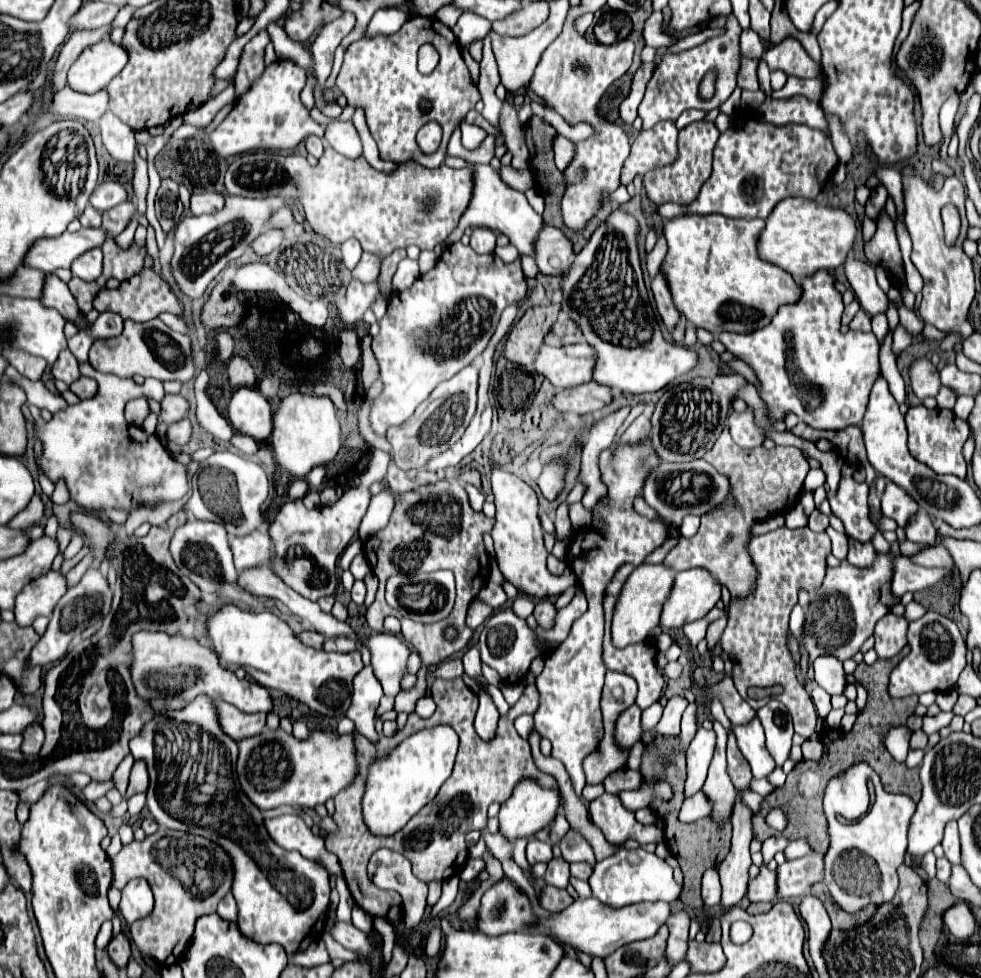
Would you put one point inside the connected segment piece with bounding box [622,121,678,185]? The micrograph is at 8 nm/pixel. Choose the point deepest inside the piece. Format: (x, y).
(656, 147)

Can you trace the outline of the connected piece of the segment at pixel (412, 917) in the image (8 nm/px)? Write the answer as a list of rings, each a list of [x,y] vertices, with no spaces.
[[[378,849],[368,861],[368,879],[378,889],[394,889],[400,893],[404,901],[404,923],[412,933],[424,915],[428,886],[412,875],[408,859],[394,851]]]

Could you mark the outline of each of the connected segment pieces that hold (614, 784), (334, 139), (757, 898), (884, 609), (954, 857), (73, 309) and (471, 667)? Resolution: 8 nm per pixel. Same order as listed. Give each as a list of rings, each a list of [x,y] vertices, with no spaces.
[[[628,767],[624,769],[618,769],[616,773],[610,773],[602,785],[604,785],[604,791],[606,793],[620,793],[620,791],[626,791],[626,789],[636,789],[642,781],[642,775],[638,771],[632,771]]]
[[[330,121],[324,127],[324,139],[338,153],[356,159],[362,155],[362,143],[352,121]]]
[[[764,863],[760,867],[758,877],[750,879],[746,899],[750,903],[760,903],[760,901],[774,901],[774,897],[776,897],[776,871],[770,871]]]
[[[898,541],[890,543],[890,551],[886,555],[876,553],[876,559],[870,567],[856,567],[850,565],[846,559],[840,561],[838,567],[828,567],[828,575],[824,577],[824,585],[816,591],[810,603],[810,625],[806,633],[804,621],[804,649],[810,657],[808,679],[814,679],[812,661],[820,655],[832,653],[832,657],[840,657],[840,661],[850,659],[854,653],[860,651],[864,641],[872,635],[872,629],[880,617],[890,613],[890,609],[900,601],[892,593],[892,575],[894,575],[894,559],[900,555]]]
[[[952,821],[952,823],[946,825],[946,833],[944,833],[942,847],[944,847],[946,859],[948,859],[952,865],[958,865],[958,863],[960,863],[960,839],[958,839],[956,821]]]
[[[46,275],[44,279],[44,293],[40,297],[40,303],[48,309],[56,309],[64,319],[70,319],[78,323],[78,329],[86,329],[84,317],[80,315],[80,309],[76,305],[76,299],[68,291],[68,285],[62,283],[56,275]]]
[[[474,645],[466,649],[466,653],[464,653],[464,657],[462,657],[462,663],[464,663],[464,671],[466,671],[470,677],[476,677],[478,681],[486,683],[486,679],[480,675],[482,663],[480,663],[480,653],[478,653],[478,649],[476,649]]]

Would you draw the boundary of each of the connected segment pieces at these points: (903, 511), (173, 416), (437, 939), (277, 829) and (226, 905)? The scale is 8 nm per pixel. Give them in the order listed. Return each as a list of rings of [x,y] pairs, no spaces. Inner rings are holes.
[[[888,483],[882,493],[882,511],[902,527],[908,523],[910,515],[918,511],[918,505],[896,483]]]
[[[166,393],[164,399],[160,401],[160,423],[158,423],[158,429],[156,429],[156,435],[164,441],[164,435],[166,435],[166,427],[170,423],[176,423],[180,419],[186,417],[188,413],[188,403],[184,397],[180,395],[170,395]]]
[[[434,926],[427,937],[425,944],[425,956],[428,958],[435,958],[439,955],[442,947],[442,931],[440,926]]]
[[[280,815],[274,819],[266,819],[264,827],[272,837],[272,841],[276,841],[276,845],[280,845],[282,849],[298,851],[312,861],[322,861],[332,875],[342,875],[336,855],[326,851],[324,839],[314,835],[300,817]]]
[[[228,893],[220,903],[218,903],[218,911],[216,911],[222,919],[226,919],[226,921],[232,921],[232,923],[236,923],[236,919],[238,919],[238,909],[236,909],[236,901],[234,901],[234,897],[232,897],[232,893]]]

